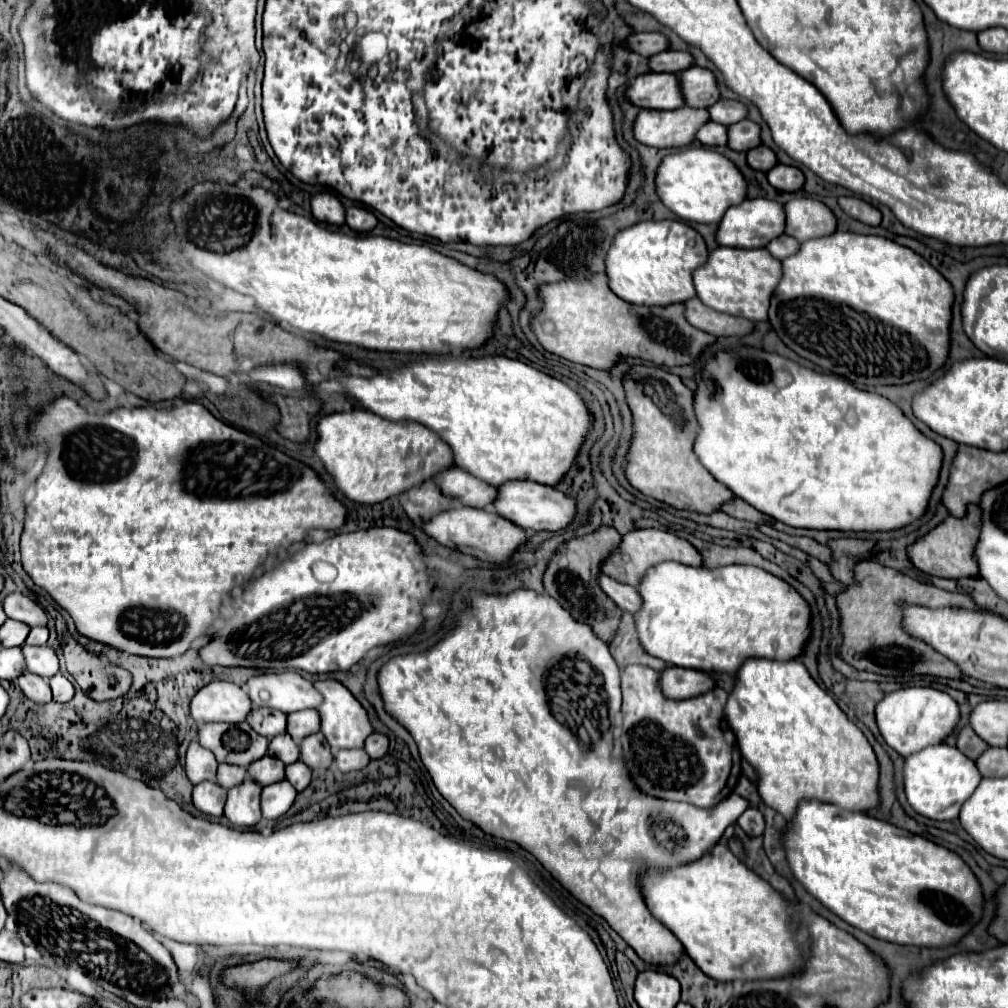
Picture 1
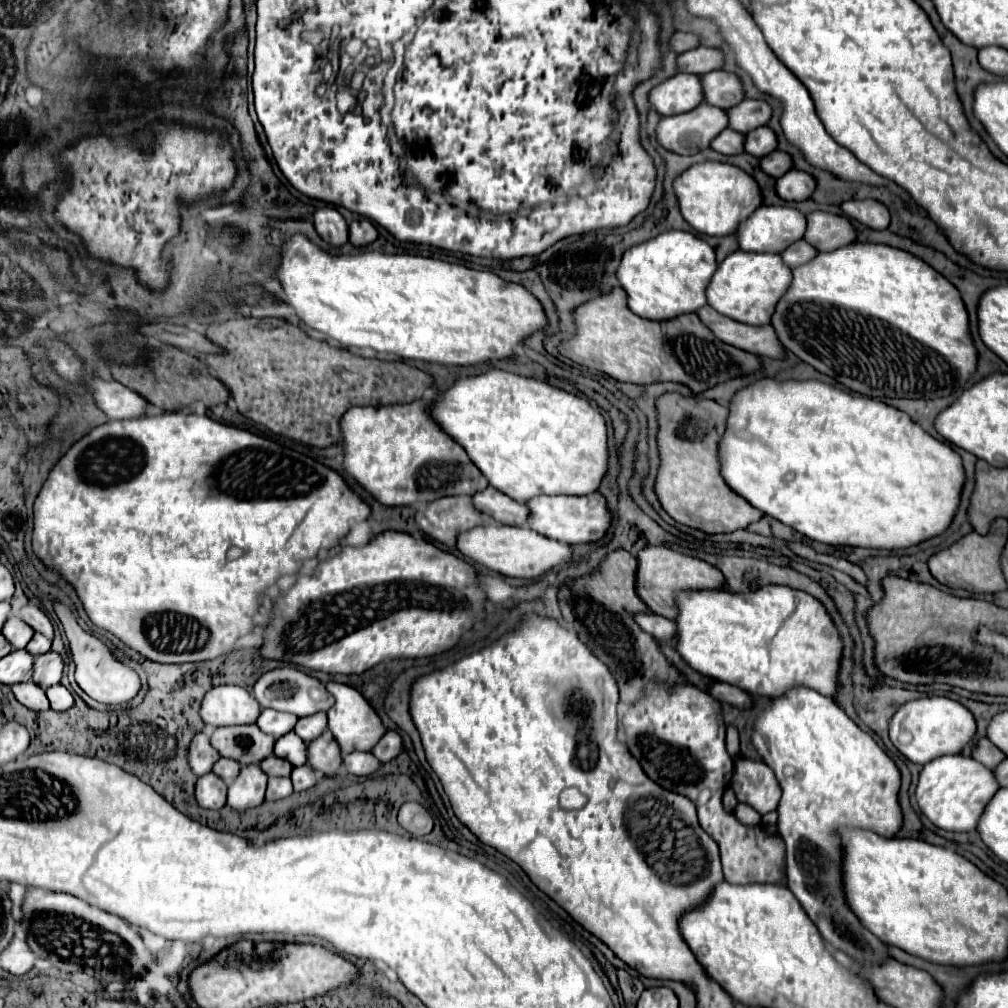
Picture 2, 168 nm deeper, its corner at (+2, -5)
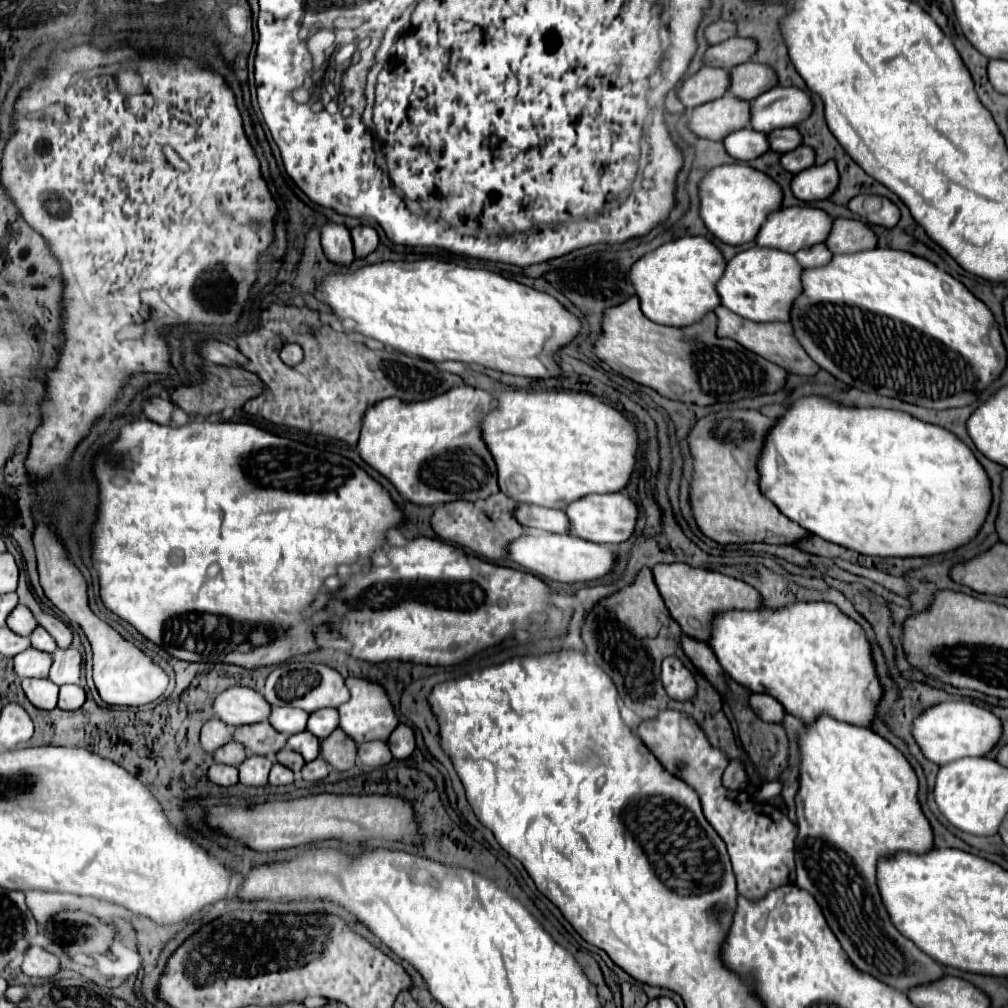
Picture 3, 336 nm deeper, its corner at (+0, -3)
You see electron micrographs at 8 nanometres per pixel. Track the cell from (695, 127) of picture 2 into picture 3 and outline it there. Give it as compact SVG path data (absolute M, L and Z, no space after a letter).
M728 94L696 106L688 114L688 130L706 140L724 140L744 126L748 126L748 104Z

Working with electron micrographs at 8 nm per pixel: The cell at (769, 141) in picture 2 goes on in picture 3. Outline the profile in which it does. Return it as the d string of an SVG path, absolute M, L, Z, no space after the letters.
M778 128L778 130L772 130L768 134L768 144L770 144L770 150L774 150L778 154L790 152L796 146L800 146L800 132L796 128Z

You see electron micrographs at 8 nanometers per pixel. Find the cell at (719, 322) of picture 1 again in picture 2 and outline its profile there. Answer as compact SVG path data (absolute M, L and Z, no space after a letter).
M702 306L698 310L698 316L714 332L714 336L718 336L722 342L730 346L738 346L740 350L746 350L758 356L768 356L768 358L786 356L786 350L776 338L776 332L772 326L742 324L722 316L720 312L714 312L710 306Z

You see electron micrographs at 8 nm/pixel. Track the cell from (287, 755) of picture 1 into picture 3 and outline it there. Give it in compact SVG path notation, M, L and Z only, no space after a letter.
M306 730L300 732L300 734L290 736L288 742L286 742L286 746L292 748L292 750L296 750L298 754L302 754L302 758L304 758L306 762L312 762L312 760L318 756L318 752L320 752L320 742L318 742L318 738L312 736L312 734L308 734Z

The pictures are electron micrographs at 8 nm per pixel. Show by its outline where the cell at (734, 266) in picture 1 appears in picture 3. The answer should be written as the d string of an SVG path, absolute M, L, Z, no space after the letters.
M750 248L736 254L724 270L716 290L722 306L732 310L734 314L752 320L752 322L788 322L788 308L792 306L792 298L800 294L800 272L802 266L796 258L782 250L772 248Z

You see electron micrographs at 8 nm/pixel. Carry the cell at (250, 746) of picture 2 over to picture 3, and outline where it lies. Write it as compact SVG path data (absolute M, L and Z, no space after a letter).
M258 722L258 724L248 724L248 726L236 726L232 734L234 742L240 742L246 752L258 754L258 756L268 756L276 754L286 746L286 736L274 730L268 722Z

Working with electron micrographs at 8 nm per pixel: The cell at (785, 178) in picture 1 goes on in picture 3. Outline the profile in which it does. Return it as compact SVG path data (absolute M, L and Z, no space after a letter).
M826 162L824 166L810 166L802 172L798 172L790 184L792 194L798 200L814 202L824 200L836 190L838 174L836 174L836 162Z

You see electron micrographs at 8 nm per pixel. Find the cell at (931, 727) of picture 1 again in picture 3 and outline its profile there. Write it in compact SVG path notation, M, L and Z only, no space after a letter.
M962 700L940 702L936 706L930 706L922 710L912 722L912 736L916 744L920 746L922 754L938 766L962 756L984 756L998 742L1000 732L1002 724L992 712Z

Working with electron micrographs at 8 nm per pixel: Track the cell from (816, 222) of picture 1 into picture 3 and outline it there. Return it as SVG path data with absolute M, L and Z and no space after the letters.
M836 218L832 222L832 230L828 238L824 240L828 250L832 254L850 254L860 250L876 248L876 236L874 232L860 220L848 220L848 218Z

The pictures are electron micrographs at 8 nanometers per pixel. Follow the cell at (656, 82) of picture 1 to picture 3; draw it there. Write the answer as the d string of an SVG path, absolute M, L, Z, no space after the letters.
M700 68L694 76L686 78L678 88L678 100L686 108L696 108L710 100L720 98L728 88L728 70L722 68Z

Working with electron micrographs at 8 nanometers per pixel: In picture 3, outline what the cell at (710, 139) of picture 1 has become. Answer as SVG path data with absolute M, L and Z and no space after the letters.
M748 128L728 134L724 138L724 146L726 146L726 152L736 160L752 160L768 150L766 134L760 134Z

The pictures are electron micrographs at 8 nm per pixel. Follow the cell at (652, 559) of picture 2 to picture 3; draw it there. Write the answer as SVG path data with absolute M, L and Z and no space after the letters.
M684 562L672 564L656 564L652 568L656 588L670 612L670 616L680 624L682 632L698 638L708 640L710 634L710 620L720 610L754 610L760 608L760 594L756 590L736 578L724 576L720 572L710 572L704 568L692 568Z

